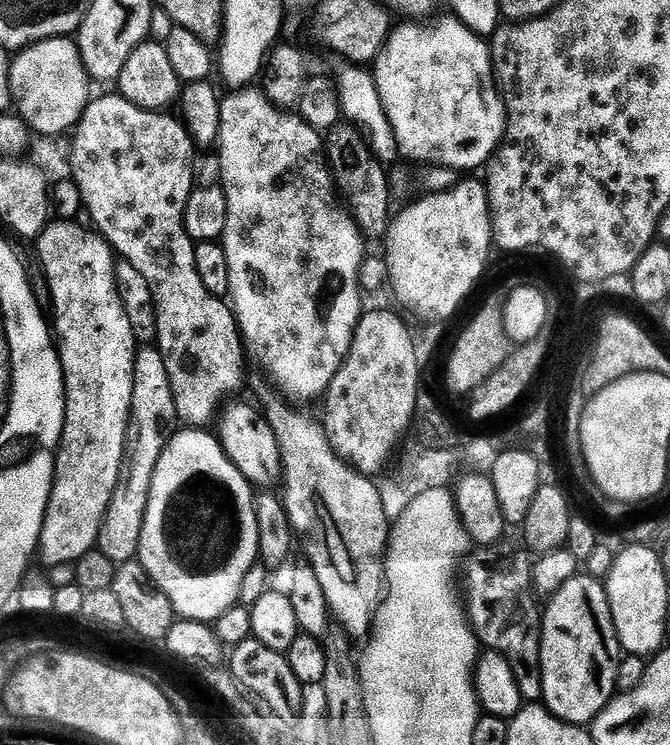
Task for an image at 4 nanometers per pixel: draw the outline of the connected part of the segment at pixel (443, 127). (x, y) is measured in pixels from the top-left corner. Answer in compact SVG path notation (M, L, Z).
M451 14L437 20L430 19L397 23L388 33L388 40L374 61L376 89L401 157L417 160L420 164L437 164L440 168L461 168L464 174L468 174L471 168L483 169L504 139L504 127L508 121L504 100L496 86L489 41L475 36Z

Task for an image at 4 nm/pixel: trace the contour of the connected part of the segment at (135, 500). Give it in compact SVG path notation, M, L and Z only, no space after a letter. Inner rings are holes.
M156 346L144 348L135 353L132 366L132 411L128 417L126 437L126 459L122 465L122 475L112 491L108 512L100 523L98 550L110 558L117 566L137 559L140 551L140 535L144 525L144 515L148 505L150 486L158 458L174 435L172 423L177 423L176 399L168 381L165 357L160 357L161 349Z

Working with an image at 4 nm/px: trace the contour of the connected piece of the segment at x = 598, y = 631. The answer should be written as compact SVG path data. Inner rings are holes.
M577 574L573 580L568 580L560 588L555 589L551 593L552 601L544 608L544 621L540 624L540 657L538 658L538 674L540 675L540 692L544 695L542 700L543 707L547 708L553 716L563 720L565 724L579 724L581 726L591 725L596 716L604 709L609 702L610 693L613 691L616 683L616 668L604 668L604 659L607 658L608 652L604 649L604 628L603 624L607 625L612 619L610 610L608 609L608 593L605 585L599 579L593 578L588 574ZM548 664L568 664L568 668L548 668Z

